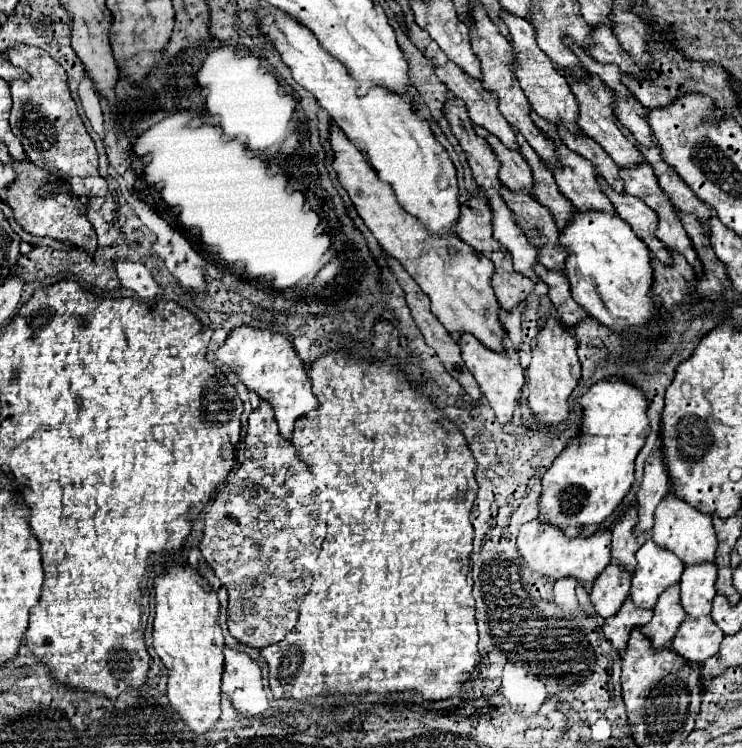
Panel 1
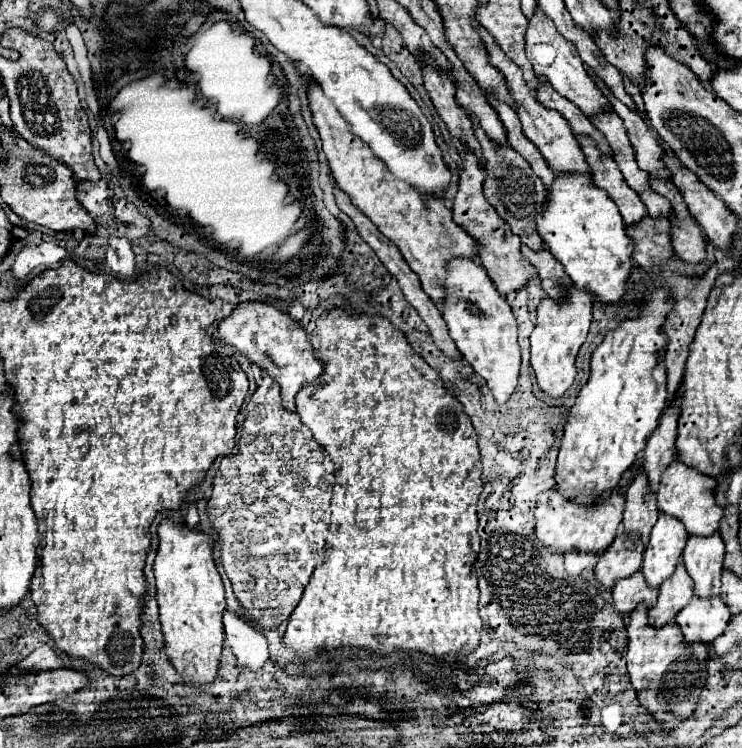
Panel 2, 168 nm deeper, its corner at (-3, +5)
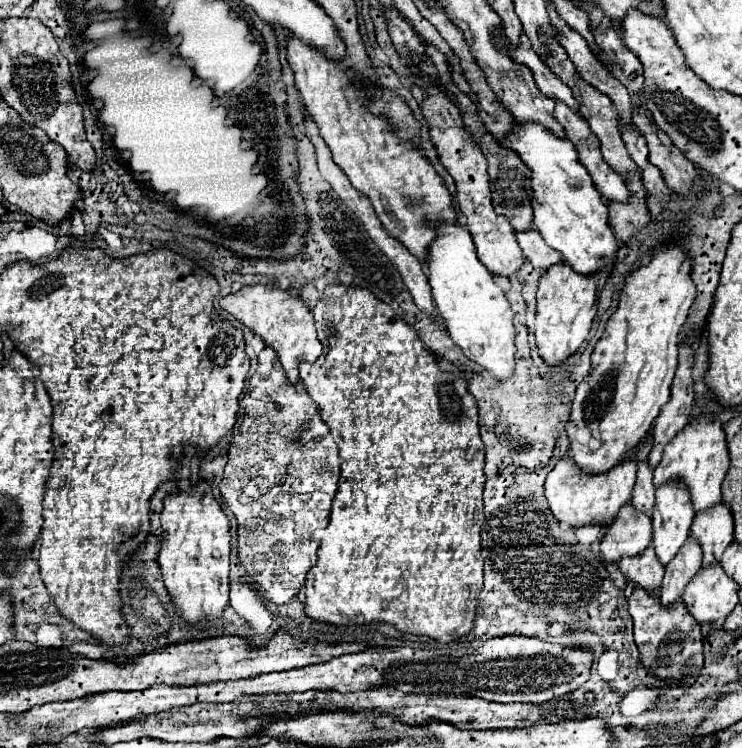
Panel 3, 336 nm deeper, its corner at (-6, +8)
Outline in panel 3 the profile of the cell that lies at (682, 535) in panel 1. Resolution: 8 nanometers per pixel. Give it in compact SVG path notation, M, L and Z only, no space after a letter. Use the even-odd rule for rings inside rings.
M698 416L690 422L682 434L678 434L672 442L666 444L662 462L654 470L654 486L666 486L670 482L686 484L690 492L690 502L696 512L710 510L722 504L720 484L726 476L726 438L722 434L722 424L712 418Z

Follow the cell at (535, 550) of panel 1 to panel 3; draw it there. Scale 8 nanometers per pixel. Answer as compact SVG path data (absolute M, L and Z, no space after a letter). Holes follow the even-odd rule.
M564 456L556 468L548 474L546 484L544 484L544 496L548 498L550 512L554 518L568 528L580 528L588 524L598 524L598 526L610 526L620 508L630 502L632 498L632 486L636 480L636 462L624 460L616 466L616 470L610 470L606 474L594 474L588 476L578 466L574 466L570 456Z

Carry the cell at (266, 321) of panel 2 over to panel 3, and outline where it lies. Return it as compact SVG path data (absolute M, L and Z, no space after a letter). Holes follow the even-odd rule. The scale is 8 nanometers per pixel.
M244 286L234 294L228 294L220 298L220 306L232 314L238 322L242 322L246 328L250 328L252 334L260 336L266 346L270 346L278 360L284 366L284 372L288 380L294 384L300 380L298 376L298 366L300 362L310 362L314 364L318 356L322 354L322 344L316 338L316 328L314 328L314 318L310 310L304 306L300 298L290 296L288 290L274 288L274 286Z

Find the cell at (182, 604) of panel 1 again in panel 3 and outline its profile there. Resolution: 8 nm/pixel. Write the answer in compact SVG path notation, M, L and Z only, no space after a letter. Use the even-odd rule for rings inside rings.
M204 482L190 492L166 496L162 522L162 548L158 564L164 586L170 594L176 614L190 626L200 626L210 616L222 616L228 606L228 566L230 566L230 522Z

